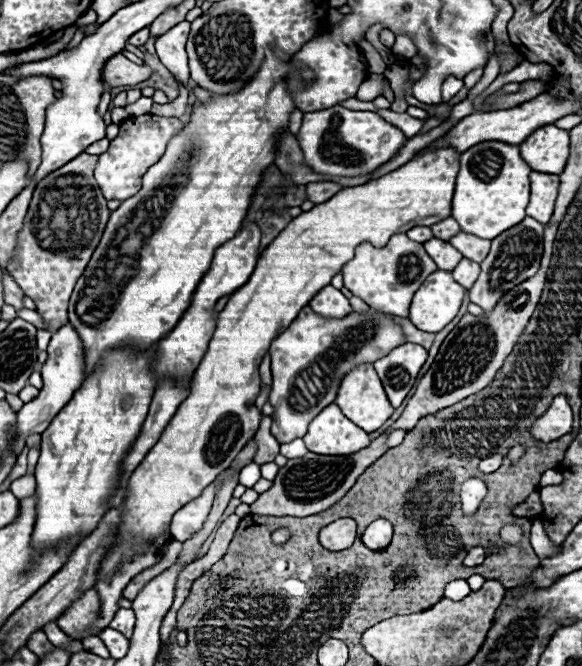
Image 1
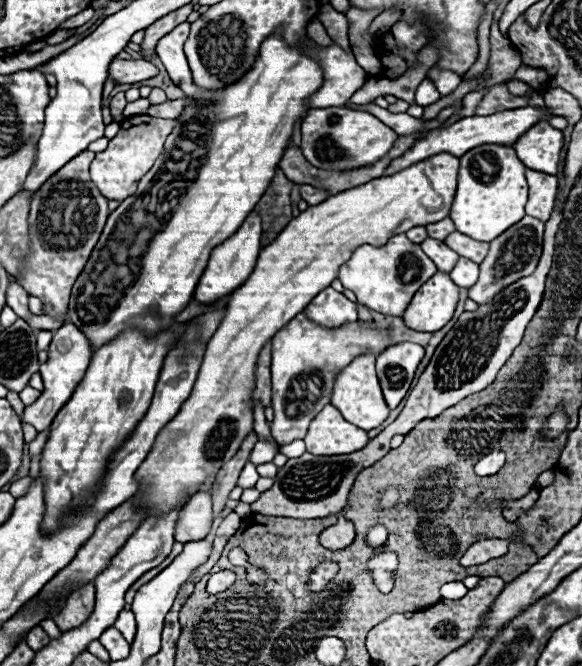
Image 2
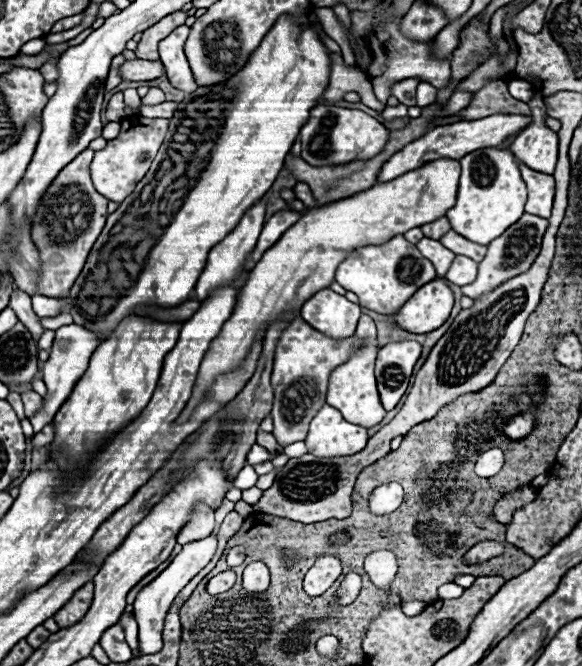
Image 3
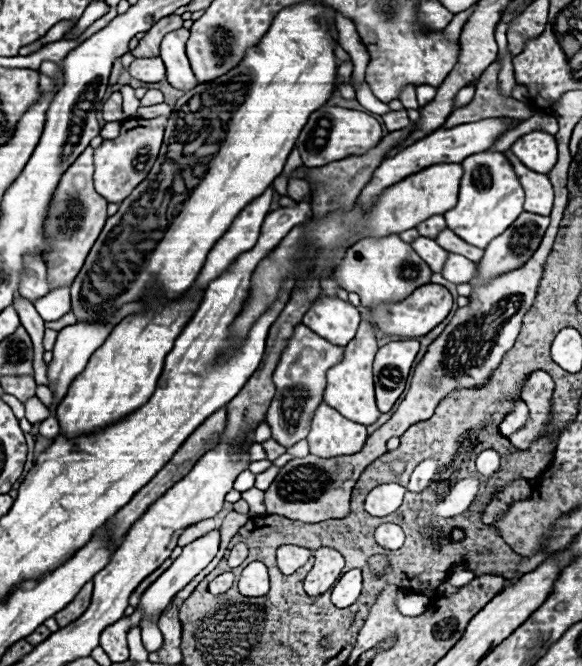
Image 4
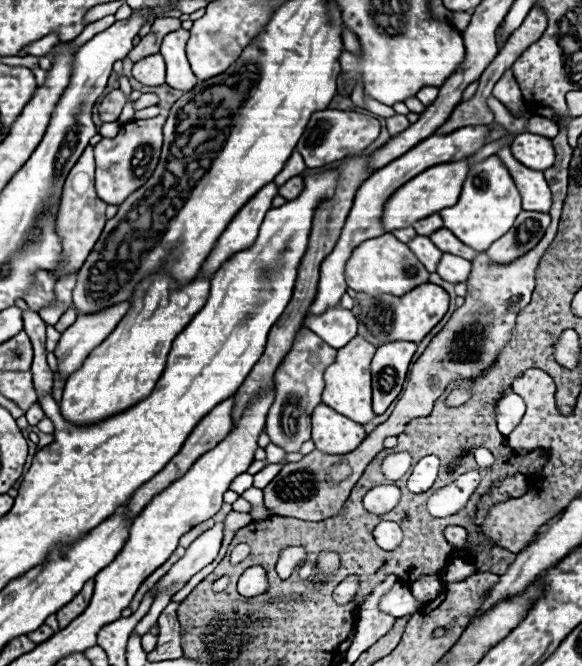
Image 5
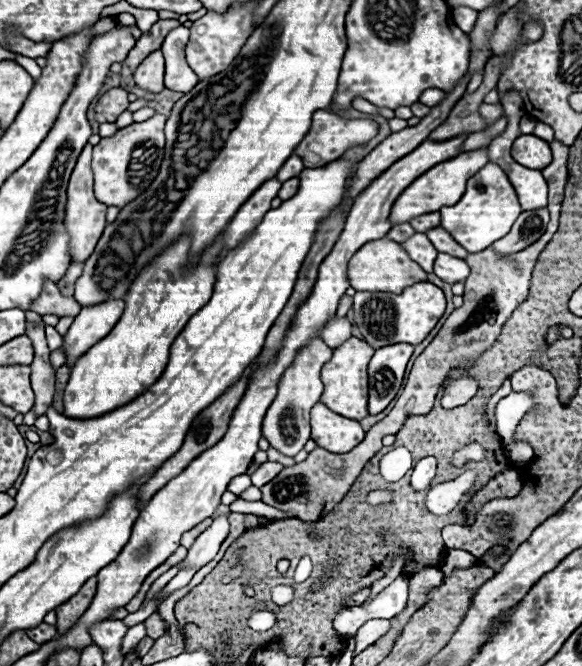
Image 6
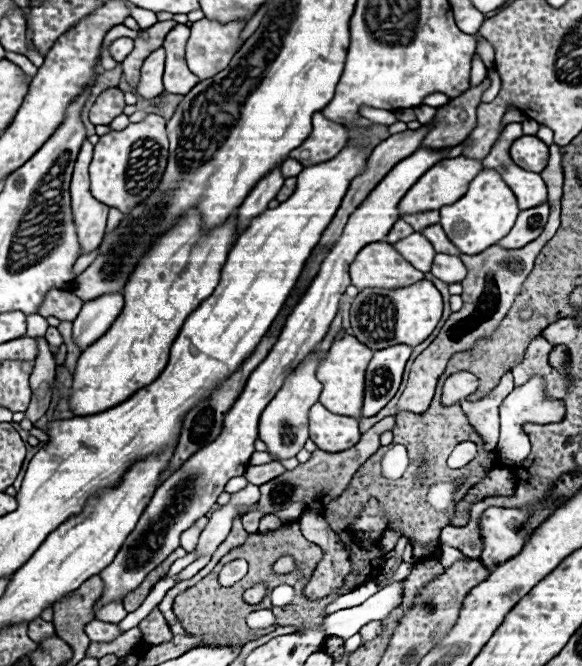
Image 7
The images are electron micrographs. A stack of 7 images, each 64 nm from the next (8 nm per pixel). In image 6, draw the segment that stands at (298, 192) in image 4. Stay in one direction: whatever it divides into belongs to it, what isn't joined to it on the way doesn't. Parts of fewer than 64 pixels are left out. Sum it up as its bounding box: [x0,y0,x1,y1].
[278,178,298,200]

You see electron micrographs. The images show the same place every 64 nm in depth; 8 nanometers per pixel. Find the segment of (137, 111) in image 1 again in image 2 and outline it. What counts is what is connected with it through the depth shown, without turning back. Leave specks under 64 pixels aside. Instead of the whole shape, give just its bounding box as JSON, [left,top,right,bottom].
[123,98,150,118]

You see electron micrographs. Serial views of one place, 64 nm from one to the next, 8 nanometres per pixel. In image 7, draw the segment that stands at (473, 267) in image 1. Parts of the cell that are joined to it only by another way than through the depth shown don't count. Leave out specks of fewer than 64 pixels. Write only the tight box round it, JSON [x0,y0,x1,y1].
[430,254,466,284]

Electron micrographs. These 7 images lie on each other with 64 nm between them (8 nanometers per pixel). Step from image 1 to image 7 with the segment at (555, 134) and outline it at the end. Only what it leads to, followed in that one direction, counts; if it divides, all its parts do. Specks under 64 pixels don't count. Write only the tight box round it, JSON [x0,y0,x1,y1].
[510,136,548,172]

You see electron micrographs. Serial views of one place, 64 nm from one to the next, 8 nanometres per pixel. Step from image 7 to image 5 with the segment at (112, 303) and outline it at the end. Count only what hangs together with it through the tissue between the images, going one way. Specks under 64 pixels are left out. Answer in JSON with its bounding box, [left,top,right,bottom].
[54,302,128,376]

